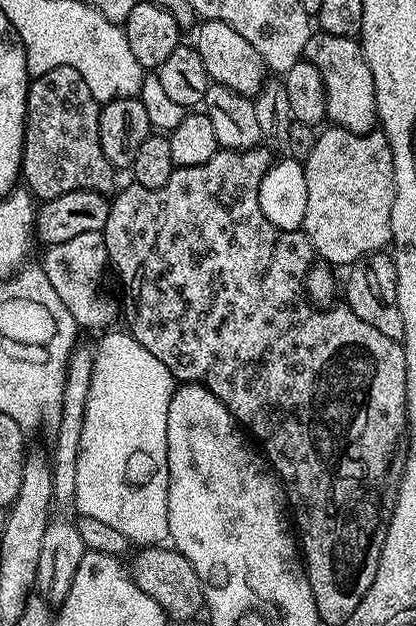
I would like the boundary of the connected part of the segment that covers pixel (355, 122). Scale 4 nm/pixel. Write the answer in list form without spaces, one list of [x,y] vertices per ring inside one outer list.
[[[322,30],[312,31],[309,42],[305,42],[303,59],[317,66],[321,82],[325,82],[327,120],[334,127],[344,128],[353,134],[365,134],[376,127],[373,70],[369,70],[363,45],[358,39],[341,38]]]

